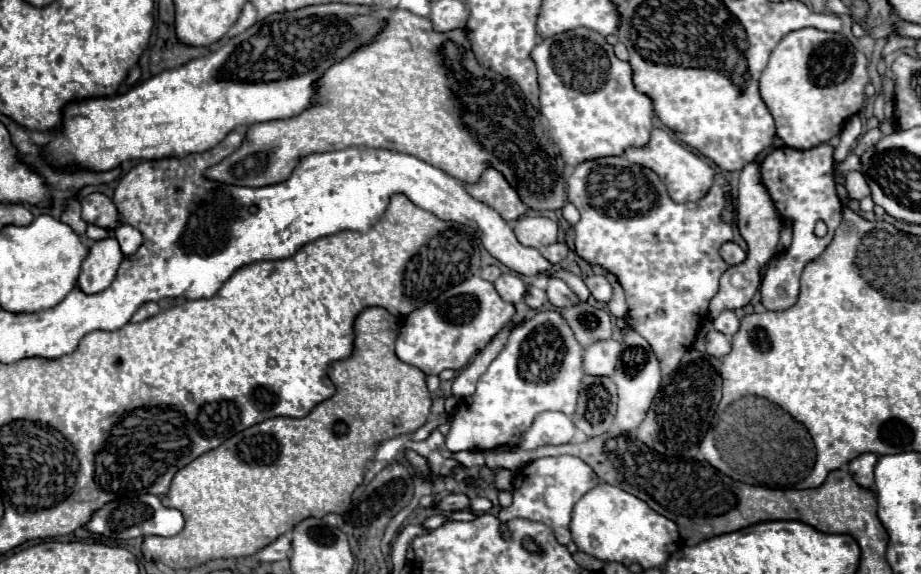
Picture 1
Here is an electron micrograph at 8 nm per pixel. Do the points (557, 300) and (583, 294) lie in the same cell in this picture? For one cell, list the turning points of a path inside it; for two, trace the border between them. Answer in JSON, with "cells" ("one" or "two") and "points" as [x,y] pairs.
{"cells":"two","points":[[547,276],[551,278],[558,278],[566,282],[566,284],[571,288],[571,290],[573,290],[573,292],[575,292],[575,295],[582,302]]}

